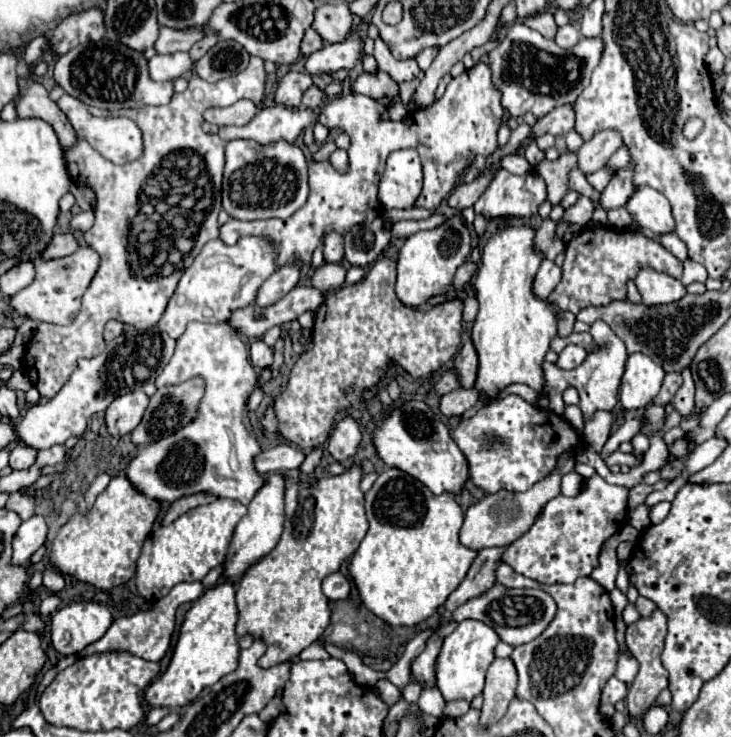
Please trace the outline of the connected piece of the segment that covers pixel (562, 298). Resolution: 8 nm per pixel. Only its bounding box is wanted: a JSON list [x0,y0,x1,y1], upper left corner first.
[546,227,682,313]

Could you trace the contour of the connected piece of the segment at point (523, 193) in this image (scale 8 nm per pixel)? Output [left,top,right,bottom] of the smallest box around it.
[474,167,546,219]

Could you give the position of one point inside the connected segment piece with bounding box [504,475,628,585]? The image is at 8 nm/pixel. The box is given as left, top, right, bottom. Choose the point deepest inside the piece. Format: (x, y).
(564, 543)

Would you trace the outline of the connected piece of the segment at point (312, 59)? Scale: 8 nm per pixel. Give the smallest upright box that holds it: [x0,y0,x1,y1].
[306,25,362,75]

